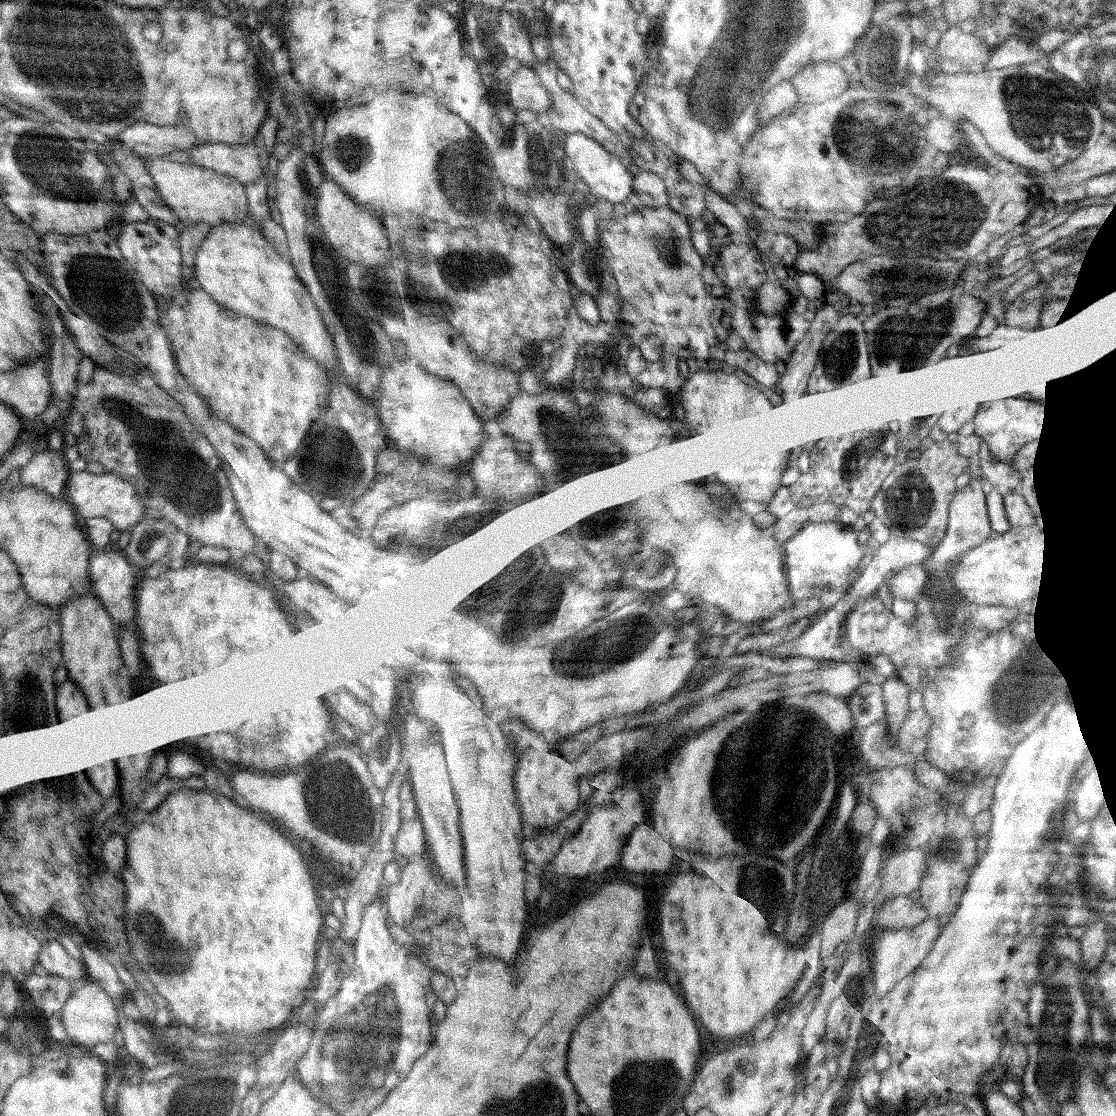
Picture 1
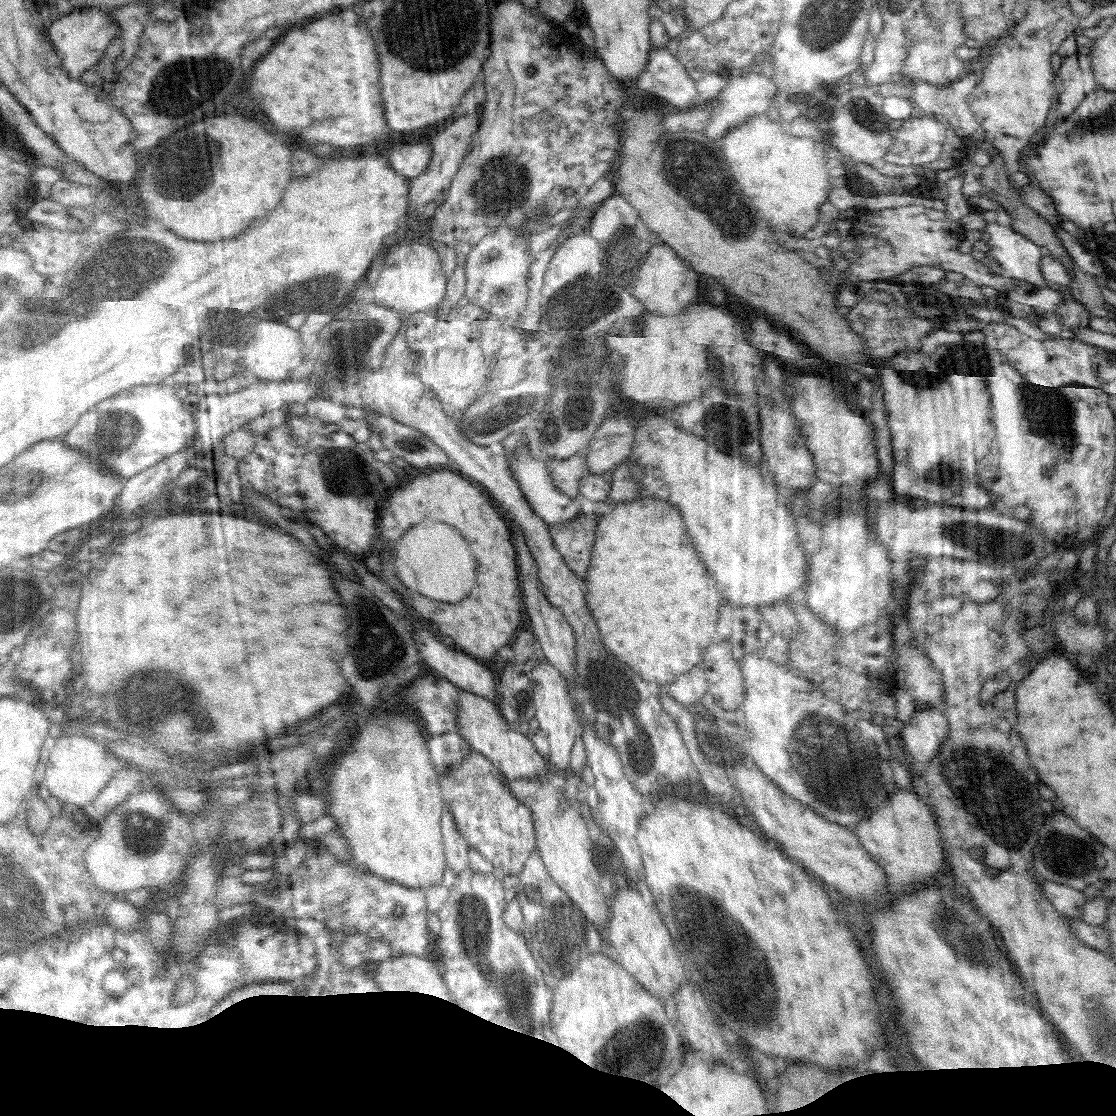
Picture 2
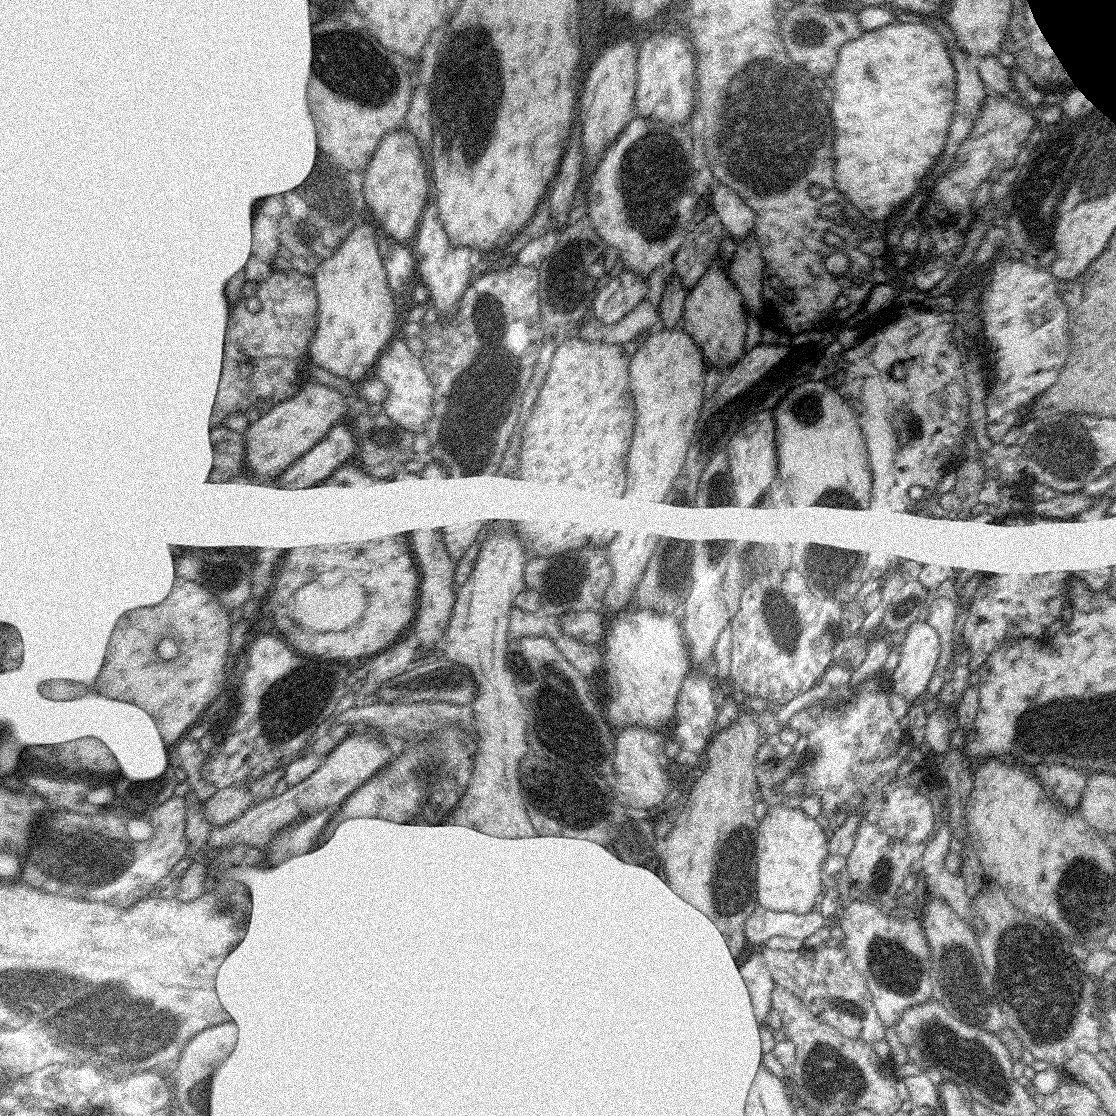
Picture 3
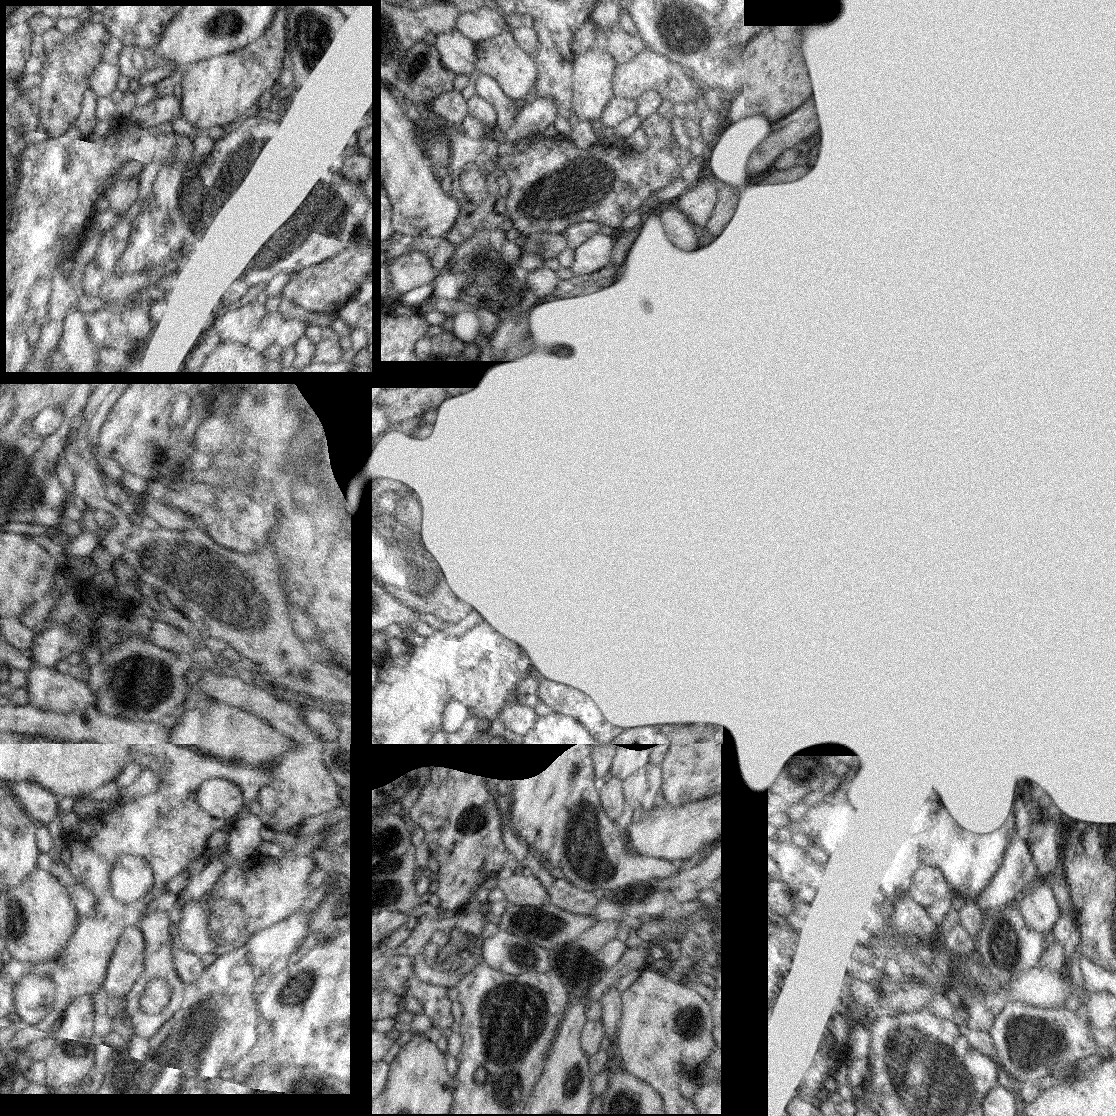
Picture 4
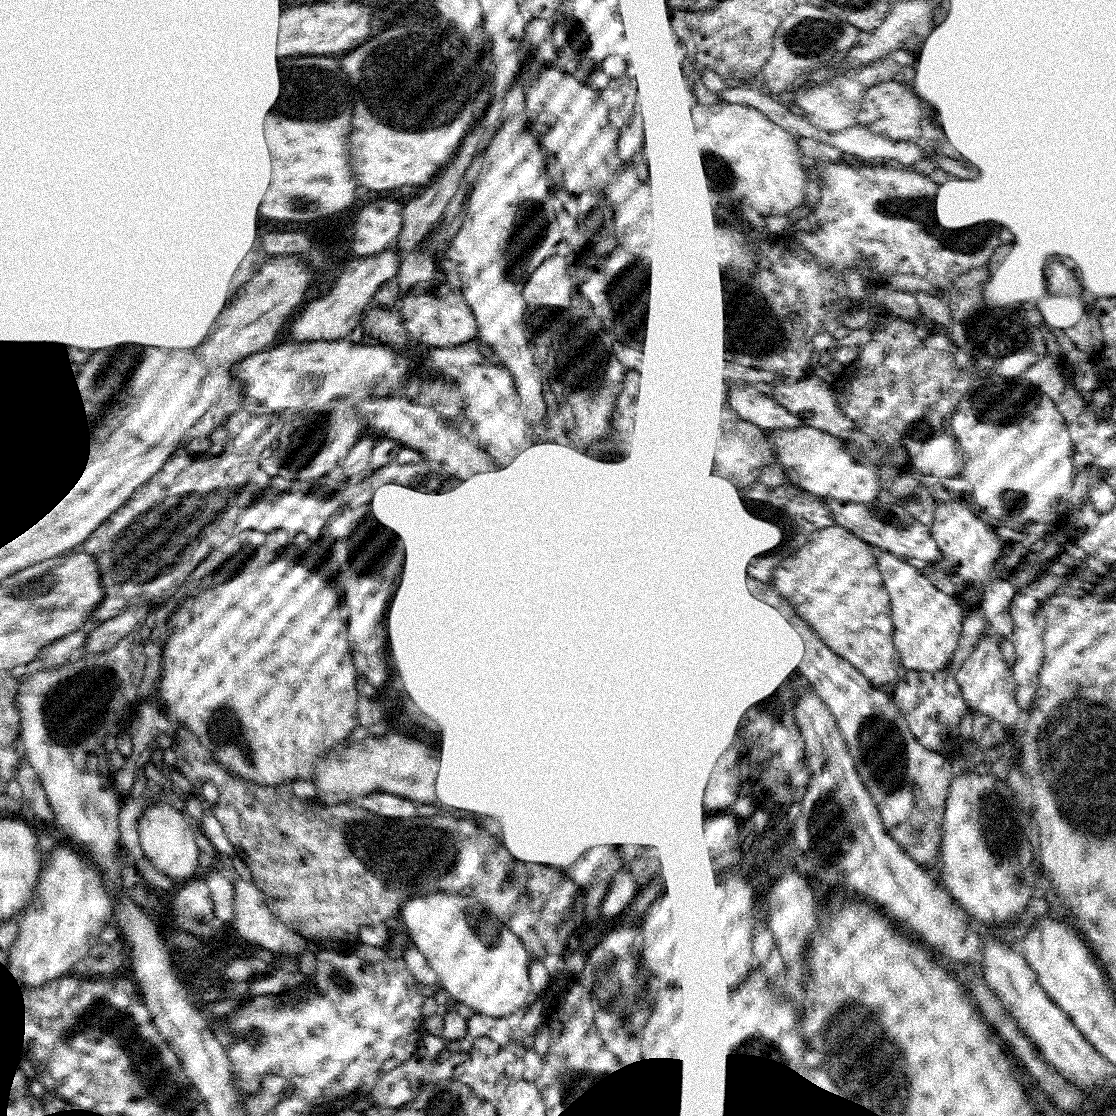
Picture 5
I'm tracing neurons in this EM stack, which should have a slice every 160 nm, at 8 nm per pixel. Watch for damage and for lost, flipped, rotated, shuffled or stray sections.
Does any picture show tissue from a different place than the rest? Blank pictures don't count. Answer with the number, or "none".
4

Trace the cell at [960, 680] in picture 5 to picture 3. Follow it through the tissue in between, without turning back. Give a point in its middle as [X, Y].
[714, 315]

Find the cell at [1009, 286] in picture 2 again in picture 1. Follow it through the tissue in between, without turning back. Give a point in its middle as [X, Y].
[654, 264]

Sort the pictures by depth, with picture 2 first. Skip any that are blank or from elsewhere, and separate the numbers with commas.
2, 3, 1, 5

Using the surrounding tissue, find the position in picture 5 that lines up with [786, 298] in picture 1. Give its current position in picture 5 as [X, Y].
[898, 106]

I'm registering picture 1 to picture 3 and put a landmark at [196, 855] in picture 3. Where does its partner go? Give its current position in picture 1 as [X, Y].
[419, 957]

